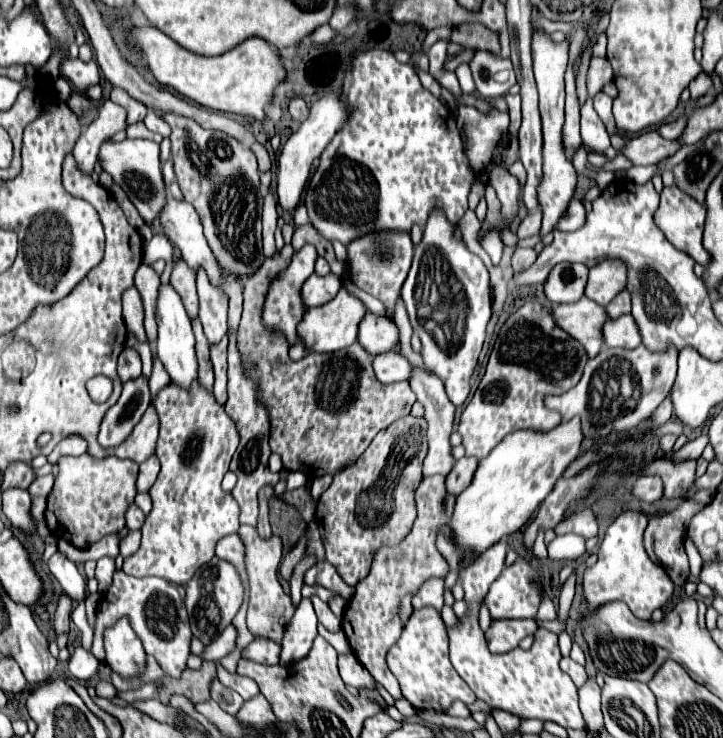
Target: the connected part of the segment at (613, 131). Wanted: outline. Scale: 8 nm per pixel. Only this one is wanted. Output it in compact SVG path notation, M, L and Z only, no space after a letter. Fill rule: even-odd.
M600 91L600 93L596 93L594 97L592 97L592 103L594 103L594 109L596 109L596 113L598 113L598 117L604 121L604 125L606 125L606 131L608 131L608 135L612 137L612 135L624 135L624 131L620 131L618 127L616 127L616 123L614 123L614 119L612 119L612 97L608 97L604 91Z

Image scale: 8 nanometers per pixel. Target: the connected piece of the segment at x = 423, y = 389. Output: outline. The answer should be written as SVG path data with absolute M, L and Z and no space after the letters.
M414 369L412 379L410 379L410 387L416 393L416 399L424 405L424 417L428 421L428 447L430 447L430 451L424 459L424 477L428 477L428 475L444 475L446 477L448 471L452 471L452 467L456 465L456 461L452 457L452 445L450 445L456 407L448 399L448 395L444 391L444 383L440 383L440 379L436 375L428 375L420 369Z

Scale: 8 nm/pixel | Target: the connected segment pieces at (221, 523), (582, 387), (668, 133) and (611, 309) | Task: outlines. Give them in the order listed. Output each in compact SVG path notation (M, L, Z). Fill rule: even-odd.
M194 383L190 391L182 391L176 385L164 387L156 399L154 407L160 419L160 435L156 443L156 455L160 459L160 475L156 483L150 487L150 497L152 497L152 511L146 515L144 527L142 527L142 545L140 549L124 559L122 571L126 575L134 577L148 577L156 575L166 581L186 585L192 575L198 571L200 565L208 563L214 557L214 549L218 539L238 531L238 505L232 499L230 493L224 493L220 483L224 473L228 471L230 459L238 447L240 435L236 431L236 425L232 419L226 415L224 407L220 407L214 401L214 395L204 391L200 383ZM174 407L184 407L178 413L174 413Z
M644 345L632 351L606 347L586 363L580 383L562 395L548 397L546 407L560 411L564 421L580 415L586 435L584 449L588 449L594 439L610 431L626 433L656 411L676 379L676 359L678 353L674 347L666 347L664 351L648 351Z
M682 115L682 117L678 117L676 121L672 121L672 123L664 123L660 129L658 129L658 133L664 137L664 139L676 139L676 137L680 137L682 133L684 133L684 127L688 125L688 115Z
M626 289L606 307L610 319L618 319L620 315L630 313L630 309L632 309L632 297L630 297L630 291L626 291Z

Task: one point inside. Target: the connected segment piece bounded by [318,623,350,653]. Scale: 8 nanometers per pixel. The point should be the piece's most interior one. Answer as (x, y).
(338, 640)

